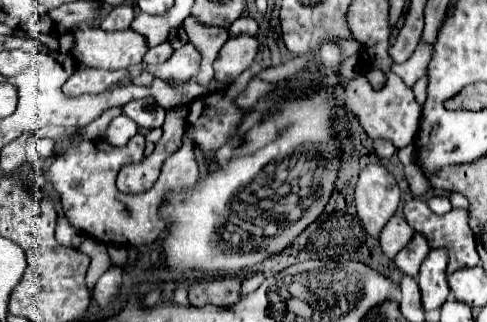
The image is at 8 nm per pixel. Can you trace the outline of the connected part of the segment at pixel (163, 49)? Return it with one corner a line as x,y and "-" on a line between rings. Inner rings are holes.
167,39
158,46
149,49
144,56
143,62
146,62
147,64
163,63
171,57
173,51
174,50

